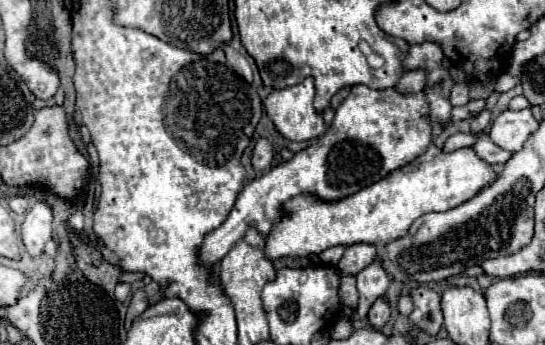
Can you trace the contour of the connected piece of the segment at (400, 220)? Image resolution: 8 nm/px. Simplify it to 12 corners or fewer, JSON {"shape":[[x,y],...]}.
{"shape":[[434,144],[342,202],[298,196],[266,256],[386,246],[500,172]]}

